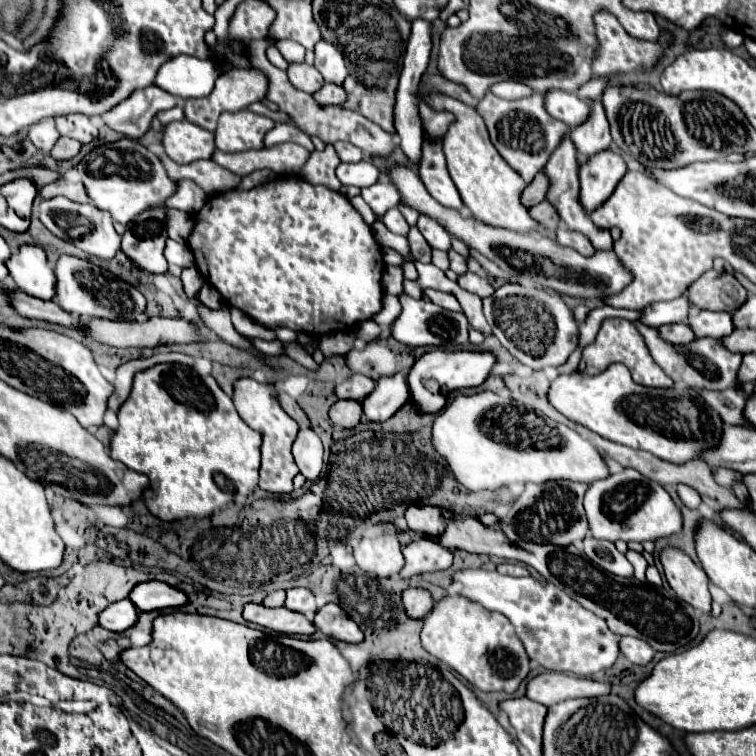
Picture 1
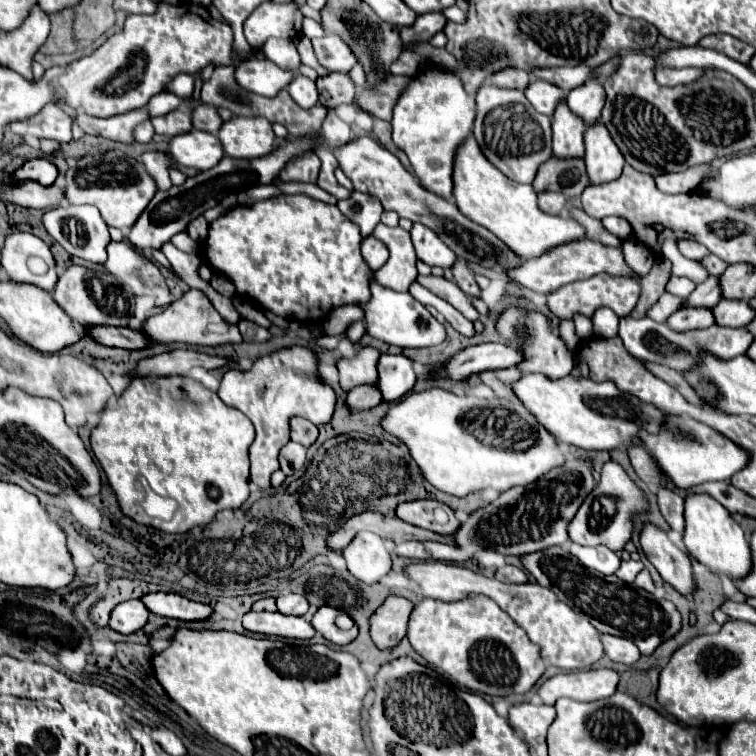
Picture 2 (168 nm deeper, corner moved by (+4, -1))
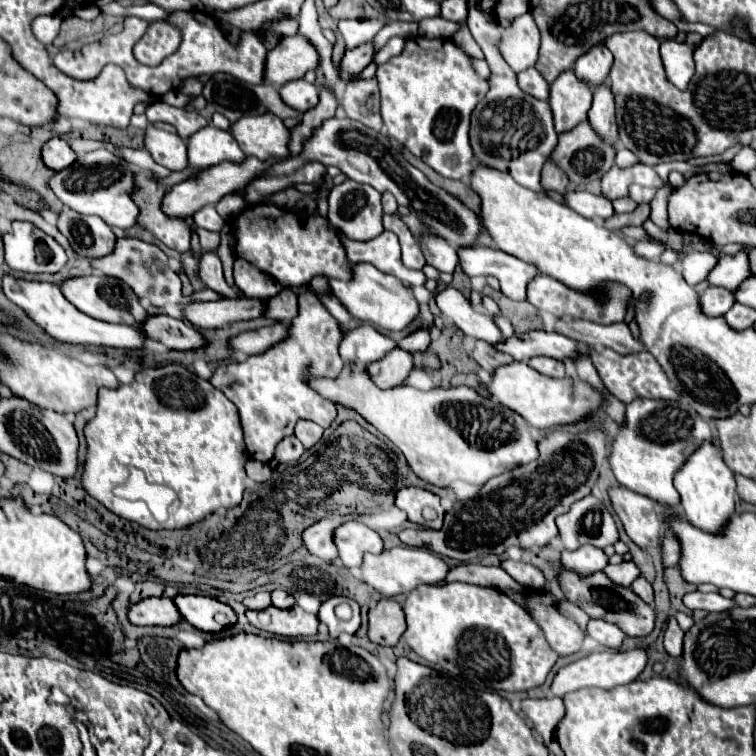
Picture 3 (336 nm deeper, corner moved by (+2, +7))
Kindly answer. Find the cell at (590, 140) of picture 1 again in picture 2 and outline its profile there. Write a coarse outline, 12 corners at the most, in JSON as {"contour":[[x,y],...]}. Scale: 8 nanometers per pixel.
{"contour":[[588,78],[566,98],[586,124],[600,118],[606,94],[602,78]]}

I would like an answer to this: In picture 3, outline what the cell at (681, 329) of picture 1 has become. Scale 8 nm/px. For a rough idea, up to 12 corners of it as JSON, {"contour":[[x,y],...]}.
{"contour":[[710,286],[700,296],[706,316],[722,316],[734,304],[730,290]]}

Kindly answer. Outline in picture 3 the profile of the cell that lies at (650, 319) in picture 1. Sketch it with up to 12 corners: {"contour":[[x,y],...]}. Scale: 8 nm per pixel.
{"contour":[[748,250],[722,256],[708,284],[736,290],[750,276]]}

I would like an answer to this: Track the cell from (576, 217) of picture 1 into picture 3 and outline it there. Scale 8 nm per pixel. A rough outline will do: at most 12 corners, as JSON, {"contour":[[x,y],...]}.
{"contour":[[572,70],[552,82],[556,132],[588,118],[592,90]]}

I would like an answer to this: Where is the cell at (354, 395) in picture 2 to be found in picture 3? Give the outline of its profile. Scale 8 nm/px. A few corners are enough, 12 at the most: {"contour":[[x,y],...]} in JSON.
{"contour":[[394,348],[368,366],[378,388],[398,386],[412,370],[412,356]]}

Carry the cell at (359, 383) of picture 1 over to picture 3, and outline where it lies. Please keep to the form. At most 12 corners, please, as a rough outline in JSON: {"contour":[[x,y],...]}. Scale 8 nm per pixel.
{"contour":[[374,326],[346,332],[340,356],[346,364],[368,366],[396,348]]}

